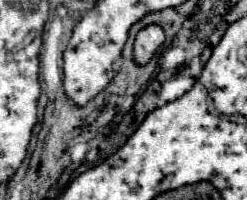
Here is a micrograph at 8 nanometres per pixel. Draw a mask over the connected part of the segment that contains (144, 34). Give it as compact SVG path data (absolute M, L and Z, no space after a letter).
M149 24L145 28L141 28L135 36L135 44L133 44L133 54L135 54L135 62L137 64L147 64L153 54L157 52L157 48L163 44L165 40L165 32L159 24Z

